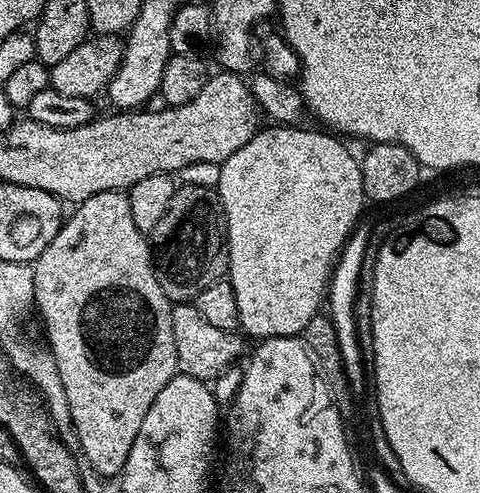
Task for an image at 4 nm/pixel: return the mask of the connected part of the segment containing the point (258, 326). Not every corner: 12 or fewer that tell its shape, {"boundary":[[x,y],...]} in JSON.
{"boundary":[[270,127],[221,164],[247,338],[296,337],[362,216],[337,136]]}

